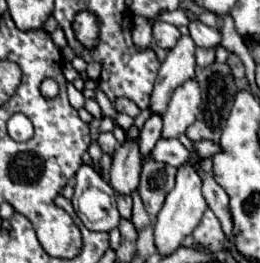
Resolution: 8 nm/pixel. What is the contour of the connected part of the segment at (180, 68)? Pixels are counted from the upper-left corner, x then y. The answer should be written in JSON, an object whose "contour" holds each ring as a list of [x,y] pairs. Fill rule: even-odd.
{"contour":[[[181,36],[177,46],[169,50],[165,62],[159,68],[155,88],[151,92],[151,114],[163,116],[173,90],[195,76],[195,48],[197,46],[191,36]]]}

